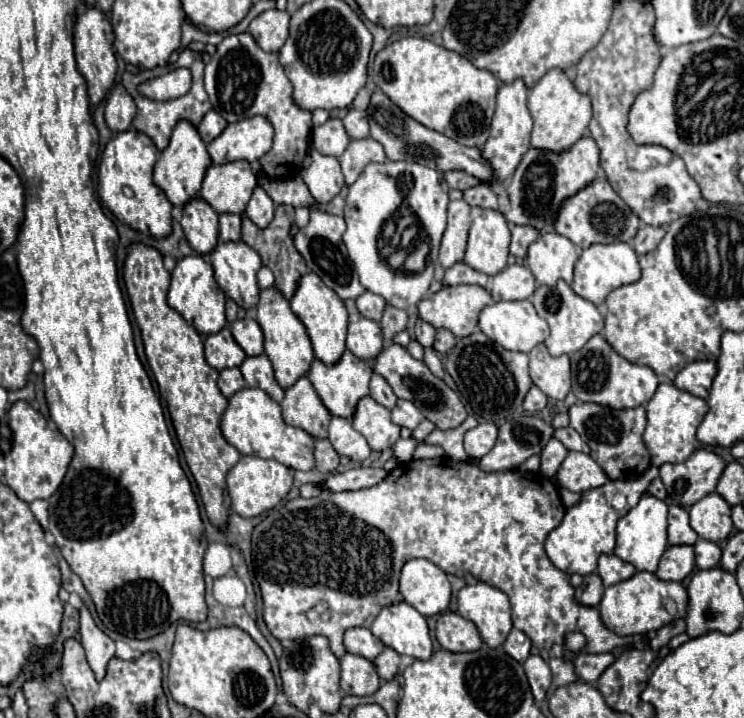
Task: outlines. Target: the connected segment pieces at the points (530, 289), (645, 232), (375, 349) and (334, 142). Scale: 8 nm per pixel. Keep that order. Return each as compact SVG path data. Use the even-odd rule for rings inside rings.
M511 264L493 276L493 300L525 300L535 292L535 278L523 264Z
M643 224L633 240L633 250L641 256L641 254L647 254L651 250L657 248L657 244L661 242L661 238L665 236L665 230L661 226L647 226Z
M359 318L349 324L347 334L347 350L353 352L361 360L373 360L379 356L383 348L383 336L377 322L369 318Z
M339 118L327 120L325 124L313 128L311 146L327 156L341 156L345 146L349 144L349 136Z

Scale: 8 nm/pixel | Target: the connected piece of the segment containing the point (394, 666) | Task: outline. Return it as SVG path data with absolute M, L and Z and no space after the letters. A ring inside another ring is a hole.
M385 648L375 660L375 670L383 680L393 680L395 674L399 672L399 664L401 664L401 656L393 650L393 648Z

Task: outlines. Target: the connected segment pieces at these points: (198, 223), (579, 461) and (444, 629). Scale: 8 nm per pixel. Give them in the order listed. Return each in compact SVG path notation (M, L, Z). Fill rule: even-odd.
M195 196L183 206L181 226L191 248L199 254L207 254L219 242L219 222L217 212L201 198Z
M569 452L557 470L559 484L571 492L585 492L597 486L603 486L609 478L599 468L599 464L583 452Z
M457 612L439 614L437 640L445 650L451 650L451 652L471 652L483 646L477 626Z

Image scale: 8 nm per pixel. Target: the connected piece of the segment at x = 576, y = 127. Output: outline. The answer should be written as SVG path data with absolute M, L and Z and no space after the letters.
M549 70L531 90L529 90L529 112L533 116L533 134L531 146L541 146L545 150L561 152L569 150L573 142L585 136L585 130L591 120L591 98L577 92L571 78L565 70Z

